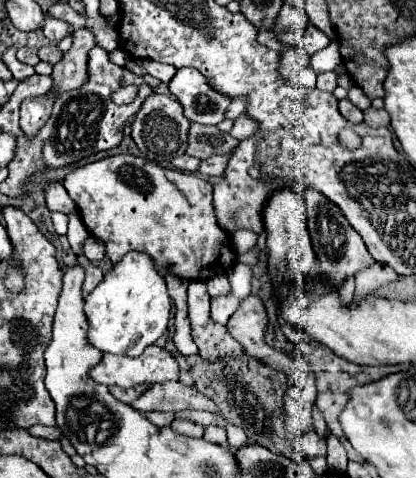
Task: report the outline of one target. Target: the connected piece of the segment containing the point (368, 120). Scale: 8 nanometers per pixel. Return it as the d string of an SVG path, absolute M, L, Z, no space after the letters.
M366 109L364 111L364 123L370 125L370 127L384 127L390 123L390 115L384 111L384 109Z

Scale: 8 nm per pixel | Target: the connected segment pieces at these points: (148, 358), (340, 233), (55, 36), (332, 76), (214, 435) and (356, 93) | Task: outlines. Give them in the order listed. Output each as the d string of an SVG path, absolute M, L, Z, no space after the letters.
M150 345L140 357L104 353L102 361L90 369L90 377L108 387L132 387L140 383L154 385L168 379L178 379L178 363L164 347Z
M306 189L304 201L312 247L320 261L320 275L328 279L330 285L338 287L348 275L354 275L358 269L374 263L374 259L370 259L370 253L366 251L366 245L362 243L362 237L354 231L354 227L350 227L350 223L346 223L346 217L342 215L342 211L338 211L338 207L334 207L334 203L330 203L330 199L314 189Z
M46 17L42 31L50 39L50 43L58 43L68 33L68 25L66 25L66 21L58 21L54 17Z
M328 71L328 73L318 73L318 89L322 91L334 91L338 87L338 73Z
M206 425L204 427L204 439L206 441L212 441L212 443L218 443L222 447L228 445L226 441L226 431L222 427L216 427L216 425Z
M354 83L352 87L350 87L350 91L348 91L348 99L358 107L358 109L366 109L366 107L370 107L370 99L364 95L364 91Z

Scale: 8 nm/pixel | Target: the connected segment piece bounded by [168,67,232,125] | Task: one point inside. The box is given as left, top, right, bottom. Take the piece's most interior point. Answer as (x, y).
(202, 104)

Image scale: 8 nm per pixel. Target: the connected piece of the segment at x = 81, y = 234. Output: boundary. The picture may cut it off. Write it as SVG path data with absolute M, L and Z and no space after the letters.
M68 213L68 219L70 219L70 223L68 223L68 241L74 249L74 253L80 255L82 253L82 243L88 237L88 231L86 231L86 225L82 223L78 213Z

